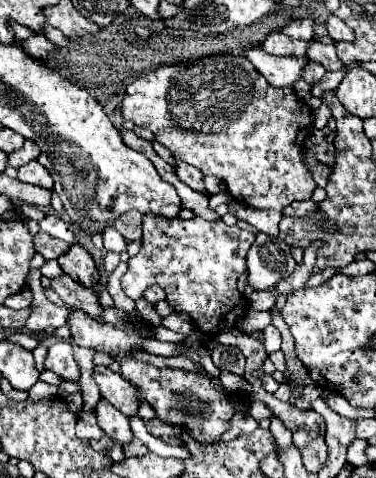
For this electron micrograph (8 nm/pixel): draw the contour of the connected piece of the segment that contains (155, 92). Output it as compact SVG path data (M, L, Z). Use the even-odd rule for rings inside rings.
M218 54L160 66L126 88L122 116L152 130L176 160L202 170L202 174L214 174L226 184L230 196L248 206L284 210L294 200L310 200L316 188L312 172L302 162L304 138L312 128L312 110L298 100L292 88L272 88L244 56Z

